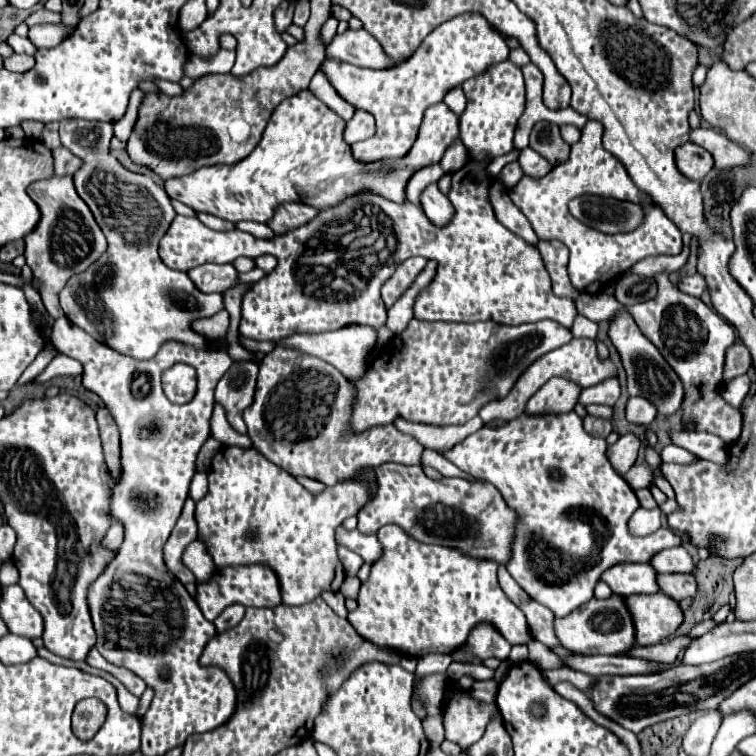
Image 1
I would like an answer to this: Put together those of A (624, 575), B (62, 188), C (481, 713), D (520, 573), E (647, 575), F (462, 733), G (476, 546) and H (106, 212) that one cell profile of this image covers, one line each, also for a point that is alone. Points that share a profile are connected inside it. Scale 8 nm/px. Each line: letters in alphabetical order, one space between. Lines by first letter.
A E
B
C F
D
G
H

